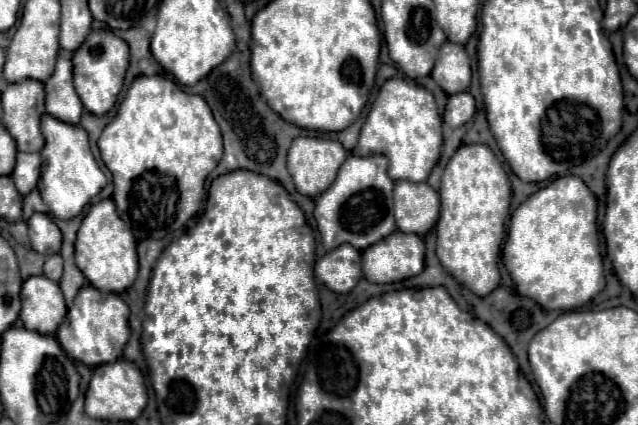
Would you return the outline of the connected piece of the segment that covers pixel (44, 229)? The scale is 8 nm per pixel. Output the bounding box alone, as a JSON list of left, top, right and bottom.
[27,212,61,256]

